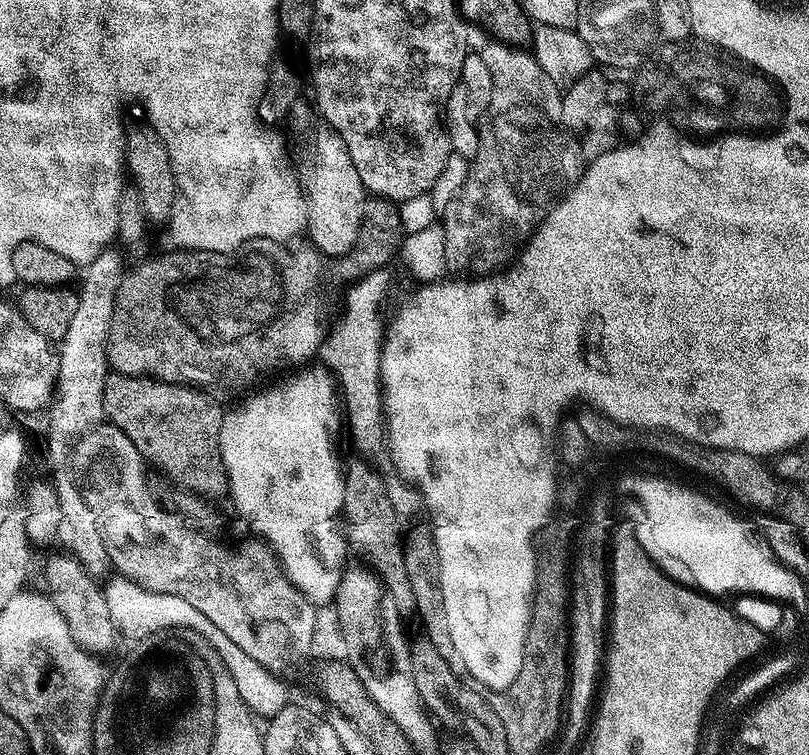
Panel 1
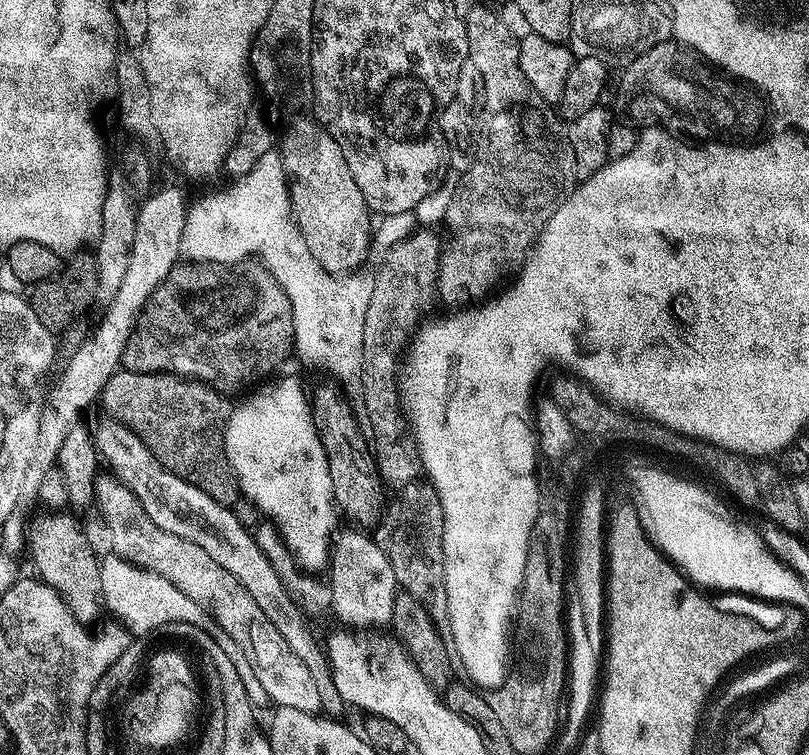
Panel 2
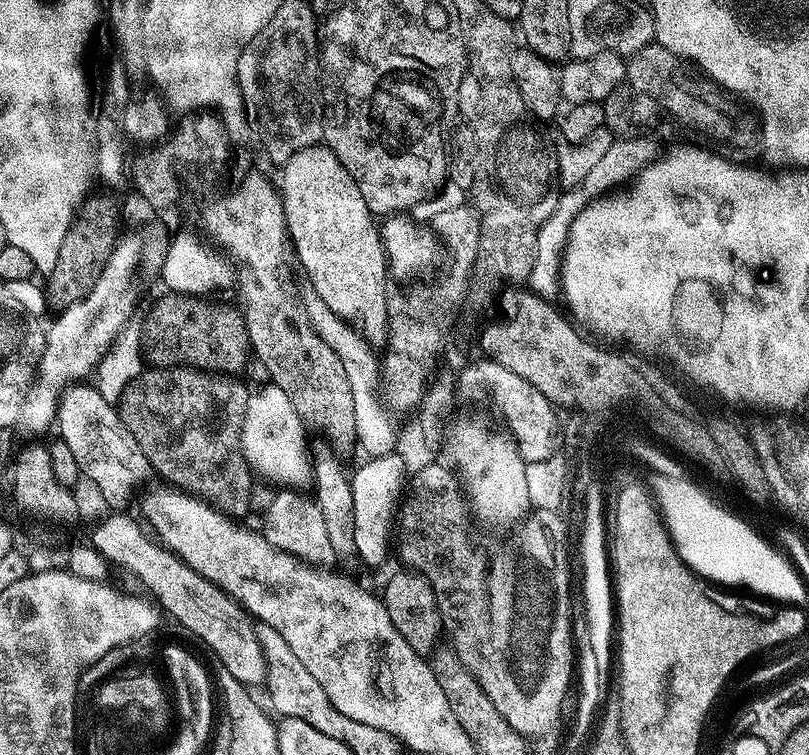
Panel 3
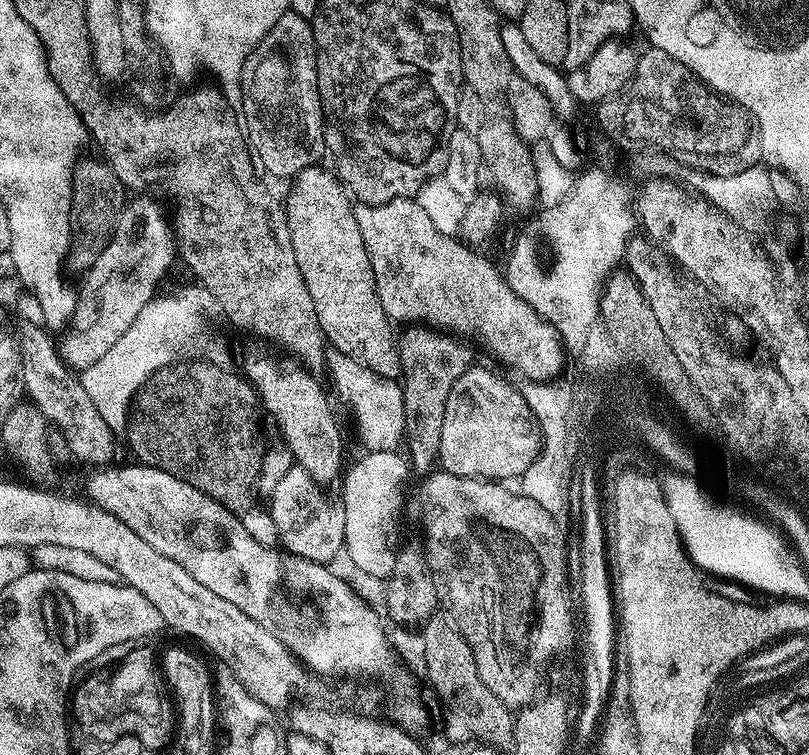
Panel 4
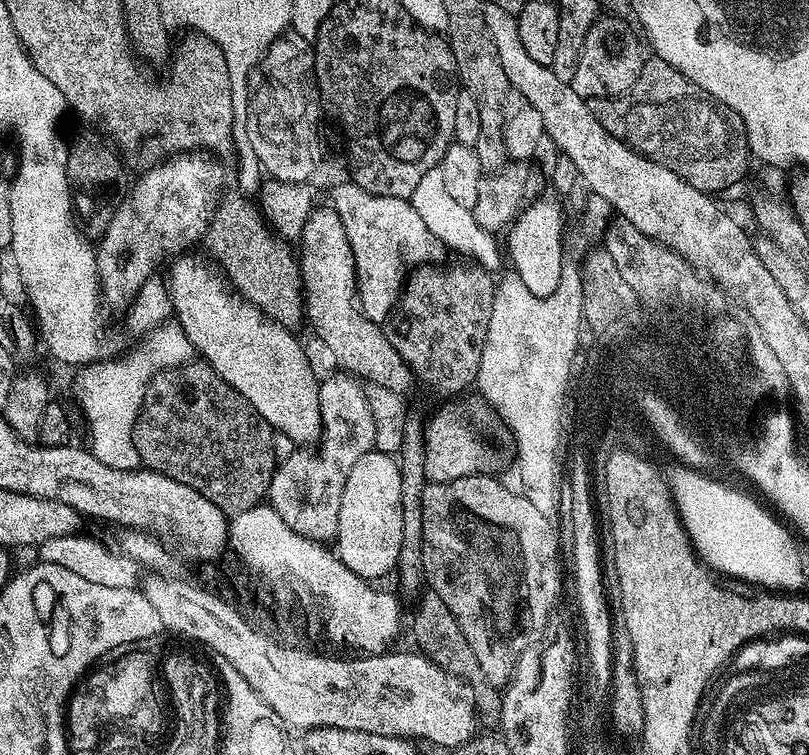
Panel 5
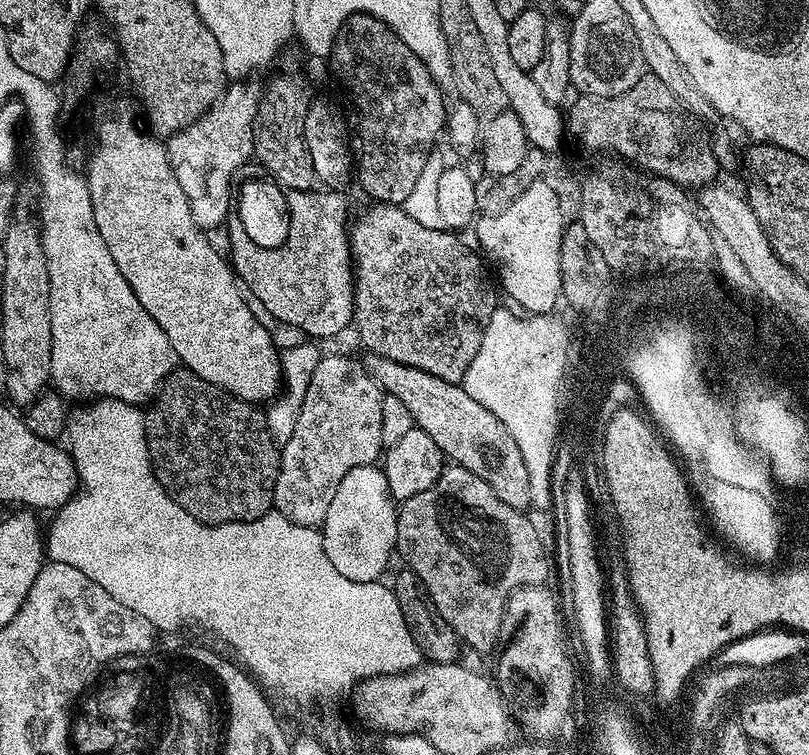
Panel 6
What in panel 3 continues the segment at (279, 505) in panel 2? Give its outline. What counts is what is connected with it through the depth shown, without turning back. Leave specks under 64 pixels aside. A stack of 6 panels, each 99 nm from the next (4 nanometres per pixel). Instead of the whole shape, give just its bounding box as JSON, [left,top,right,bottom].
[240,386,312,490]

